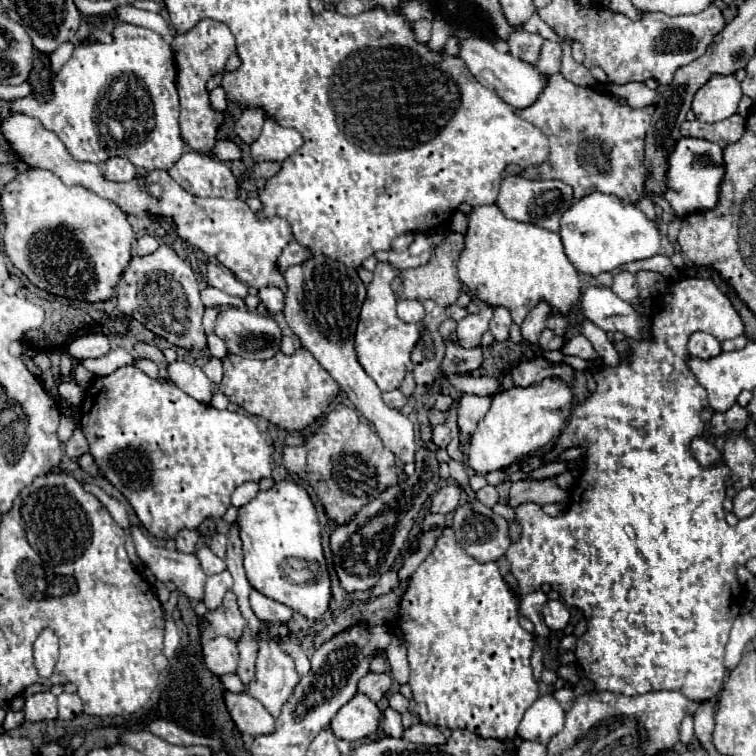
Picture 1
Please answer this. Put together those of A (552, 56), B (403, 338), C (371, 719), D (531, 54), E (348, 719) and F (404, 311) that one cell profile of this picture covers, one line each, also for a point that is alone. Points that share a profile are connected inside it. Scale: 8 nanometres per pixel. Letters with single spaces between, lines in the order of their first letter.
A
B
C E
D
F

